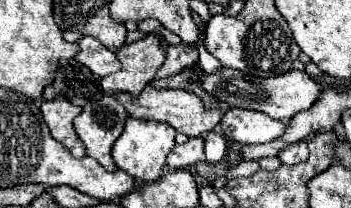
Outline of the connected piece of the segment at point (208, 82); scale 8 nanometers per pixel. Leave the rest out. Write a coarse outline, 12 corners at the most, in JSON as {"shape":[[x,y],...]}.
{"shape":[[196,71],[212,99],[288,121],[322,87],[304,71],[278,77]]}

